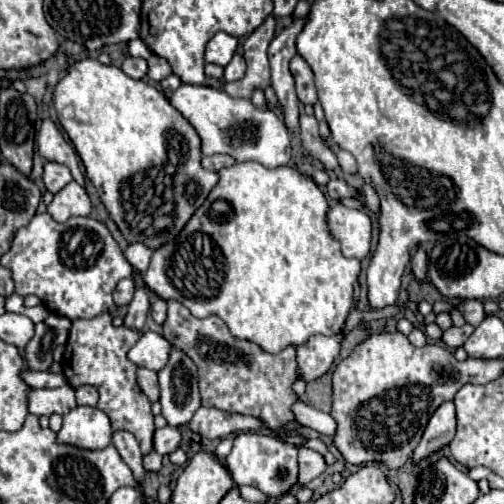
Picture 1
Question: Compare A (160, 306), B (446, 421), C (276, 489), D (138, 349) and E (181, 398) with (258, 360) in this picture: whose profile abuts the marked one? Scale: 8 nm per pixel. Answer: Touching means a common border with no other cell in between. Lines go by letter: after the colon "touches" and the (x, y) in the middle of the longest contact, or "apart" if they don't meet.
A: touches (166, 312)
B: apart
C: touches (291, 443)
D: touches (167, 340)
E: touches (196, 370)

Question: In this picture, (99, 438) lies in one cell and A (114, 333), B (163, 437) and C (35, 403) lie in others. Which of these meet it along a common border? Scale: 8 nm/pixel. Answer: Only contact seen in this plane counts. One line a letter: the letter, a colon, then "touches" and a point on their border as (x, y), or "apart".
A: touches (107, 417)
B: apart
C: touches (69, 410)

